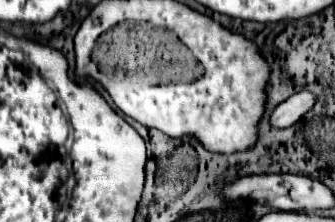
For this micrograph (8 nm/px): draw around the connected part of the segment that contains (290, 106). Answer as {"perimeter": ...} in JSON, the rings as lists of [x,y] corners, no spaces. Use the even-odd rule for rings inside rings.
{"perimeter":[[[301,90],[293,94],[291,98],[287,98],[275,108],[275,112],[271,114],[271,124],[277,128],[289,128],[299,118],[303,118],[309,112],[309,108],[315,106],[315,100],[317,96],[309,90]]]}

